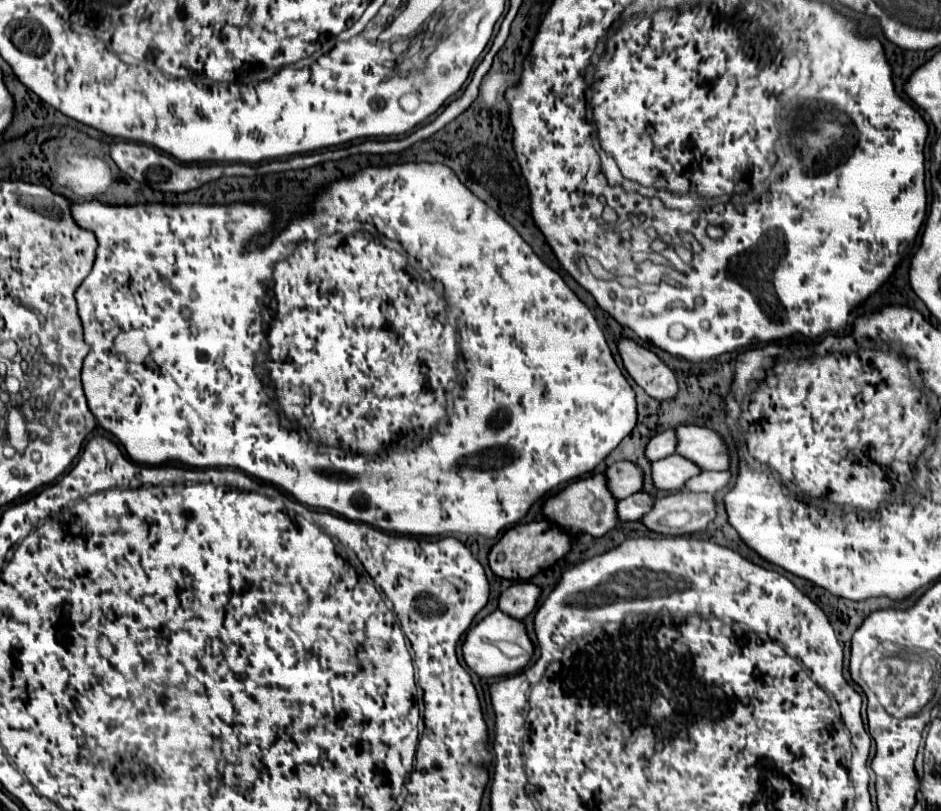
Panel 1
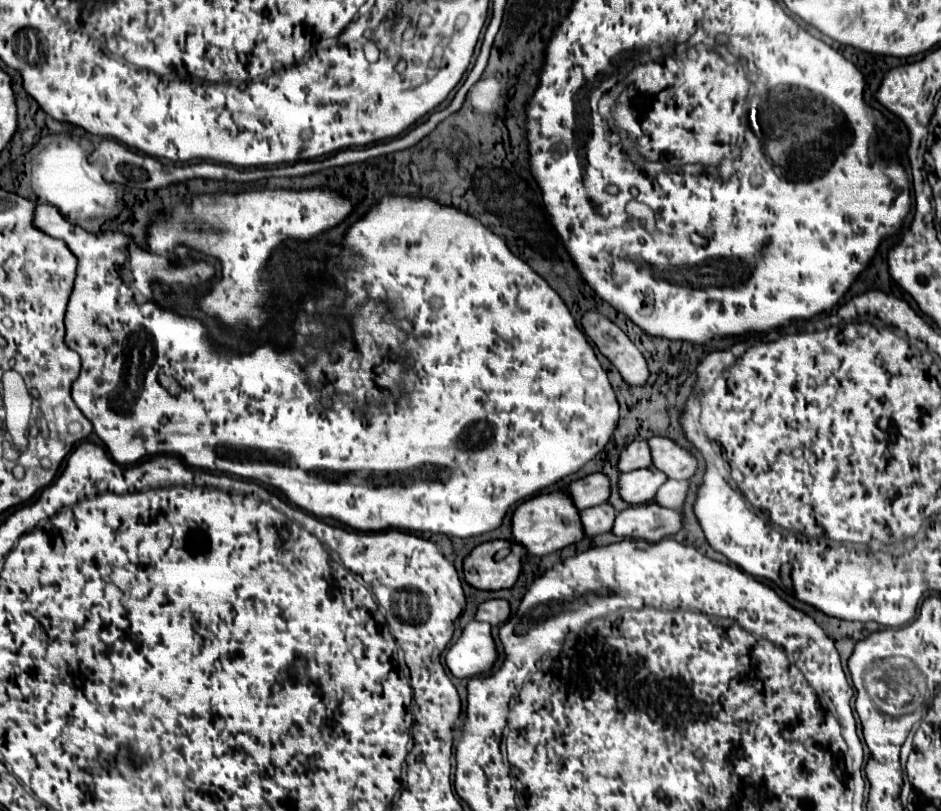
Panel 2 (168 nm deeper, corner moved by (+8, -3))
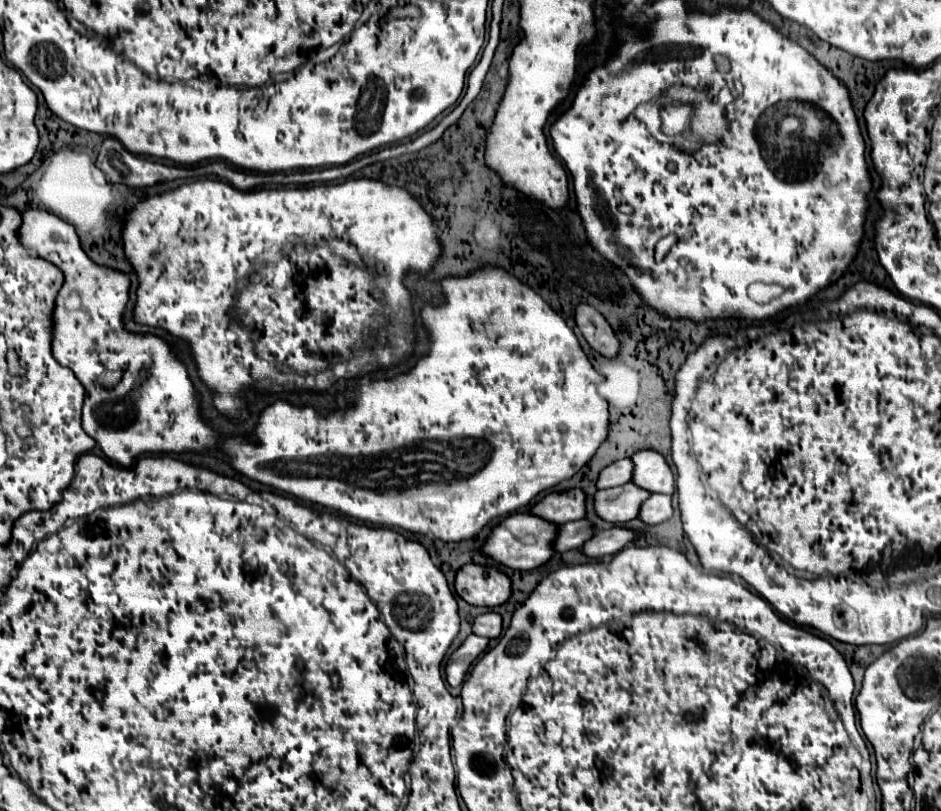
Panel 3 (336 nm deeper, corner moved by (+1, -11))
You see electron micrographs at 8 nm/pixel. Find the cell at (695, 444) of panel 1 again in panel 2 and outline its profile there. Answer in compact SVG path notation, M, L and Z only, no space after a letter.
M654 436L648 440L648 444L652 450L652 464L666 472L668 478L684 480L696 474L698 470L696 456L690 450L680 448L672 438Z

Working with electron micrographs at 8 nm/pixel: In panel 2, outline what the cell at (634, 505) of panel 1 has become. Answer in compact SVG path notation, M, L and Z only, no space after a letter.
M600 504L596 508L582 510L580 518L582 518L582 524L584 524L586 536L598 536L598 534L612 530L616 510L614 510L612 504Z

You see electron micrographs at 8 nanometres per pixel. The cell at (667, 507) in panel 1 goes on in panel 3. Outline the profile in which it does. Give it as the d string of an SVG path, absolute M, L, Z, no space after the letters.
M613 526L609 530L597 530L591 540L587 540L581 546L581 552L589 558L605 558L607 554L613 556L617 554L627 542L631 542L637 534L629 528Z

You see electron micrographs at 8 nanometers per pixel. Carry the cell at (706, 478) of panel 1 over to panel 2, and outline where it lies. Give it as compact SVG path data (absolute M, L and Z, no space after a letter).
M668 480L656 494L656 502L666 508L680 508L690 490L690 480Z

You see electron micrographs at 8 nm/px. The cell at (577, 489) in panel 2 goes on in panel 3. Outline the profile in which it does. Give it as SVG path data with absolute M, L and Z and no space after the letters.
M573 488L567 492L551 492L545 498L541 498L529 512L551 524L565 524L565 522L581 520L585 516L583 490Z

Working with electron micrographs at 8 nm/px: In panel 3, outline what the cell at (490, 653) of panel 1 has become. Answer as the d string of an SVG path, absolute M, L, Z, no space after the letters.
M467 636L467 640L449 656L447 664L445 664L445 678L449 682L449 686L461 686L465 680L465 674L469 670L469 666L473 664L473 660L487 648L489 640L483 636Z

